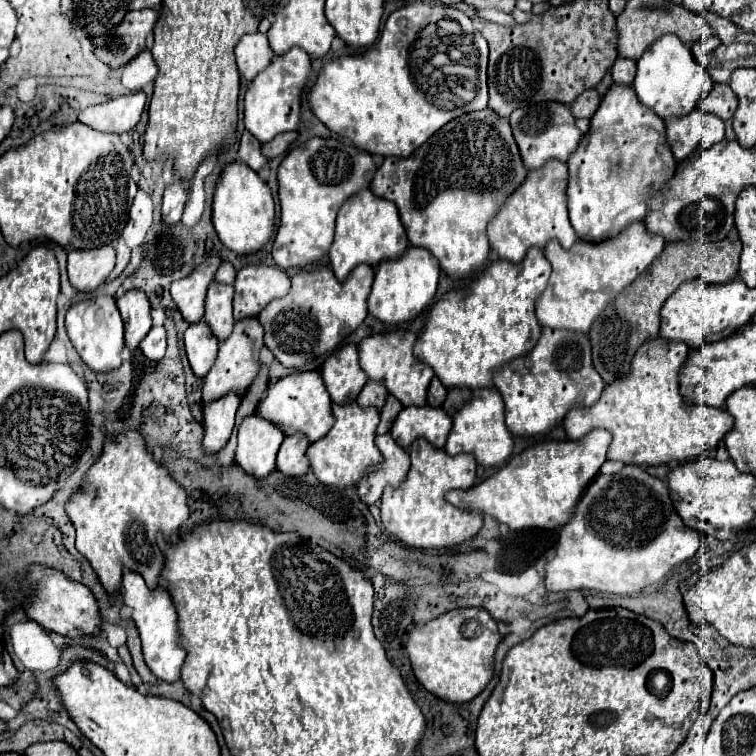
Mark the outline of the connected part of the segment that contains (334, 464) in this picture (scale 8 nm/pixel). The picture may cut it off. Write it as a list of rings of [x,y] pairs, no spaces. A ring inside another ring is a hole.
[[[351,403],[345,407],[333,405],[333,417],[335,423],[329,429],[329,433],[323,439],[311,443],[307,449],[311,471],[327,487],[339,487],[339,489],[357,487],[357,483],[365,475],[375,473],[375,469],[379,469],[379,465],[383,463],[383,457],[373,443],[375,429],[379,423],[379,413],[373,407],[361,409],[357,403]]]

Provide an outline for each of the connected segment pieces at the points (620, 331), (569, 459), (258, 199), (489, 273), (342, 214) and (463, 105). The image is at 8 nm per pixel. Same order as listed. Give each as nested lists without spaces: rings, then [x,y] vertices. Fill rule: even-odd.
[[[735,229],[729,233],[729,237],[717,243],[667,243],[663,253],[659,255],[659,261],[655,261],[657,265],[651,265],[651,269],[643,273],[643,277],[635,279],[635,283],[631,283],[623,293],[619,293],[615,303],[611,303],[601,313],[601,317],[589,331],[593,365],[603,377],[605,385],[611,385],[613,381],[625,377],[629,373],[635,351],[643,343],[659,335],[659,311],[667,297],[671,297],[679,289],[679,285],[691,279],[703,279],[707,285],[731,283],[733,279],[737,279],[739,257],[741,241]]]
[[[595,429],[579,441],[545,441],[535,443],[521,455],[511,459],[493,477],[467,491],[449,491],[447,501],[463,511],[477,511],[491,515],[497,523],[507,525],[511,531],[521,529],[559,529],[573,517],[581,493],[599,475],[605,463],[611,435]]]
[[[231,163],[225,167],[213,199],[213,225],[219,235],[219,241],[237,255],[255,253],[263,249],[263,245],[273,237],[275,201],[271,197],[269,187],[247,165]]]
[[[529,249],[529,255],[519,265],[491,263],[467,289],[451,291],[433,305],[423,335],[417,339],[417,361],[429,365],[447,389],[491,389],[493,373],[501,365],[531,353],[541,337],[535,305],[549,283],[549,275],[551,265],[541,249]]]
[[[363,189],[339,209],[335,241],[329,249],[329,261],[335,277],[343,283],[357,265],[367,263],[371,267],[377,267],[381,261],[399,259],[407,251],[407,247],[409,241],[403,223],[399,221],[397,207],[391,205],[391,201],[375,197],[369,189]]]
[[[413,1],[397,11],[393,11],[383,27],[381,39],[369,47],[363,55],[355,55],[355,57],[339,57],[331,63],[327,63],[319,75],[319,79],[315,81],[315,85],[311,87],[311,95],[309,95],[309,103],[311,103],[311,111],[319,117],[321,123],[325,123],[333,133],[337,133],[343,139],[349,139],[357,149],[367,151],[367,153],[379,153],[383,157],[387,155],[397,155],[397,157],[407,157],[411,155],[419,145],[423,145],[433,133],[437,133],[443,125],[447,125],[451,119],[461,117],[463,113],[471,113],[471,111],[481,111],[487,109],[487,41],[483,39],[483,35],[477,31],[477,27],[473,25],[473,21],[459,9],[455,7],[445,7],[445,5],[437,5],[435,1]]]

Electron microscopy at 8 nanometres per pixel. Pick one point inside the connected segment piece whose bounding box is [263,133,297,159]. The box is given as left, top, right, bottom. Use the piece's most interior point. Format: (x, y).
(279, 145)

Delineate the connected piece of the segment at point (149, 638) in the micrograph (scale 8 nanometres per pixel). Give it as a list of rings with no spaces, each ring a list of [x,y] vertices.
[[[133,571],[123,573],[123,601],[127,607],[133,609],[133,621],[139,629],[141,635],[141,645],[143,645],[143,657],[147,667],[163,681],[175,683],[181,677],[181,665],[185,661],[185,651],[181,647],[181,637],[177,631],[177,613],[173,607],[173,601],[169,593],[161,587],[155,591],[149,591],[143,577]]]

